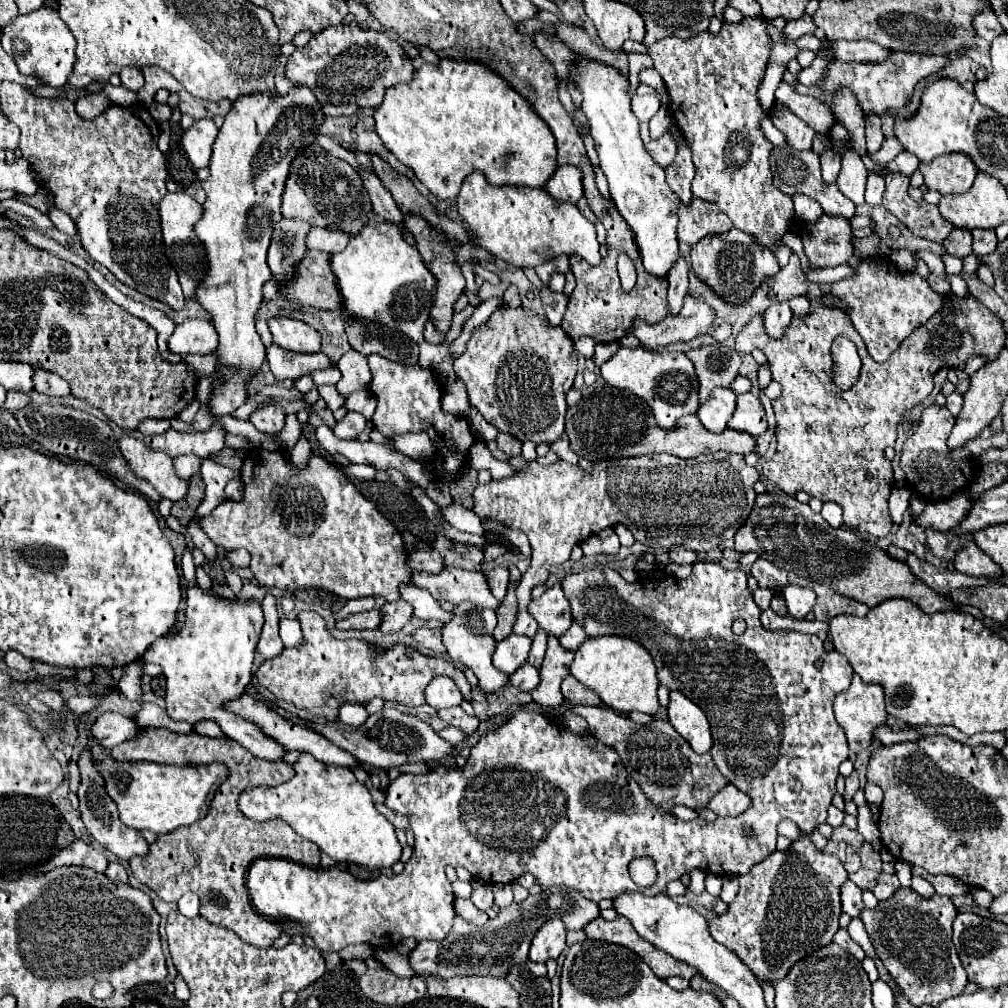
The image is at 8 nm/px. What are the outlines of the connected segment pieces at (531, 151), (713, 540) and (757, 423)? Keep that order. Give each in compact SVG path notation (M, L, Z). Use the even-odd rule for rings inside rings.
M442 58L438 66L434 64L424 64L420 70L414 72L414 78L412 82L408 84L394 84L392 88L386 88L386 96L384 96L384 102L376 108L374 112L374 128L382 140L382 144L402 162L406 164L408 168L412 168L412 172L416 174L416 178L430 190L430 194L434 194L436 198L440 200L454 200L458 196L458 190L460 190L460 184L462 180L472 174L474 170L482 172L490 184L496 184L496 186L502 186L502 184L512 184L512 186L530 186L530 188L542 188L546 184L546 180L554 174L556 170L556 142L554 142L554 136L550 132L550 128L534 114L534 110L530 108L530 104L518 94L514 92L512 88L508 88L508 84L496 76L494 72L490 72L488 68L480 66L480 64L472 64L472 62L454 62L454 60L446 60Z
M714 452L702 454L696 458L674 458L670 454L650 454L650 456L636 456L636 458L620 458L620 460L604 460L596 462L592 472L584 472L580 466L572 466L568 462L556 462L552 466L542 466L532 462L524 474L514 474L504 480L492 480L490 484L476 486L472 490L474 498L474 512L482 520L498 520L510 528L522 530L532 546L532 564L522 576L516 598L518 598L518 616L512 628L514 634L534 636L538 624L526 612L528 602L532 600L530 592L538 584L546 584L550 566L562 564L570 558L570 552L576 544L584 542L586 538L600 534L604 528L614 528L624 524L634 538L644 544L646 548L662 548L672 550L674 546L690 548L696 552L708 552L720 546L722 540L732 538L742 524L746 524L752 506L754 506L754 482L760 478L754 466L748 466L742 456L728 454L728 452Z
M750 392L740 394L736 400L736 410L728 422L728 428L746 432L750 436L762 436L766 432L766 414L760 400Z

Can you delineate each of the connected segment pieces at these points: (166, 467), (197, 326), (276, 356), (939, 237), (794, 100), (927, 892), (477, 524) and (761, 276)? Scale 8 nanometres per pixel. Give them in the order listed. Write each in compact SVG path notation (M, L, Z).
M122 436L118 440L118 444L120 444L122 456L126 458L126 462L134 470L134 474L138 478L150 482L160 492L162 498L176 502L186 496L188 484L176 476L170 456L146 448L140 440L136 440L132 436Z
M186 320L176 326L168 338L168 352L172 354L212 354L218 346L218 334L208 320Z
M276 344L266 348L266 360L270 364L272 374L278 380L296 380L296 378L300 378L312 370L332 366L330 358L324 356L322 352L318 352L318 354L296 354L290 350L282 350Z
M894 172L884 178L886 178L886 192L884 192L886 210L892 212L900 222L904 222L908 230L912 230L916 236L942 244L954 226L950 226L950 222L946 222L940 216L938 206L928 204L924 200L914 202L908 196L910 186L908 176Z
M780 82L780 86L776 88L776 100L784 102L798 118L802 118L818 134L828 134L828 130L834 122L834 114L830 112L830 108L824 102L820 102L812 96L802 96L802 94L794 92L794 88L786 82Z
M912 878L910 888L912 888L914 892L922 894L922 896L932 896L932 894L934 894L934 886L932 886L928 880L924 880L924 878Z
M452 504L448 508L442 508L442 516L446 518L446 522L450 522L450 526L458 528L460 532L470 532L470 534L480 534L480 536L484 532L480 518L472 510L468 510L460 504Z
M732 228L722 236L702 238L700 244L694 244L690 250L690 264L698 280L710 286L712 292L730 306L742 306L746 300L750 300L750 296L762 282L766 282L780 270L776 256L766 246L758 244L754 236L738 228Z

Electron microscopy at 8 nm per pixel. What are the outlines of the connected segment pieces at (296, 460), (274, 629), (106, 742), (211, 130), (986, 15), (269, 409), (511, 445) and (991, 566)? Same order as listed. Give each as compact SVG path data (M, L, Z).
M302 436L302 438L298 440L298 444L288 450L288 456L290 456L292 464L304 464L304 462L308 460L308 454L310 454L310 452L312 452L312 448L310 448L308 440Z
M266 596L262 602L262 610L264 610L264 628L262 628L262 636L258 642L258 652L262 654L262 658L274 658L284 650L284 644L278 636L278 612L276 612L276 600L274 596Z
M114 712L102 714L92 728L94 740L98 740L104 748L114 748L126 740L134 740L138 734L140 734L140 728L132 718L126 718Z
M202 118L192 128L182 132L180 144L188 160L194 164L194 168L204 168L210 164L212 144L216 140L216 134L218 134L218 128L212 122L212 118Z
M982 10L982 12L974 14L972 24L974 24L974 32L988 42L992 42L1000 32L1004 32L1004 28L1000 26L1000 22L992 10Z
M264 404L260 408L256 408L256 412L252 412L250 416L250 422L260 430L260 432L266 432L266 434L272 434L272 436L278 436L284 428L284 410L280 404Z
M498 434L496 436L496 446L498 446L498 450L502 450L504 454L508 454L508 456L520 456L520 448L522 448L522 442L520 440L516 440L516 438L512 438L510 434Z
M974 542L964 544L954 558L954 568L958 572L970 574L970 576L1000 576L1002 572L998 570L998 564L990 560Z

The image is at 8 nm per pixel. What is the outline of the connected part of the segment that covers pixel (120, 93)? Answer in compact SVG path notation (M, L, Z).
M106 84L101 92L104 92L112 102L124 107L132 106L138 102L137 93L120 86Z

